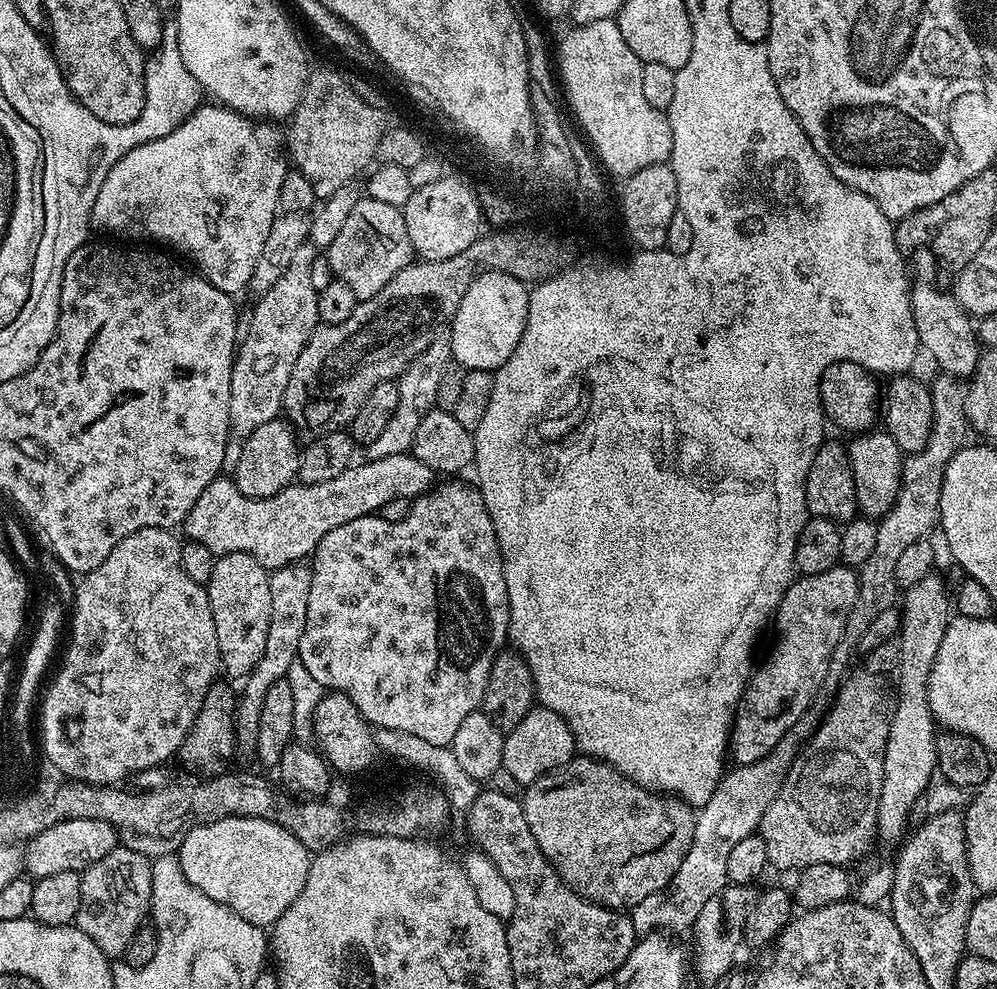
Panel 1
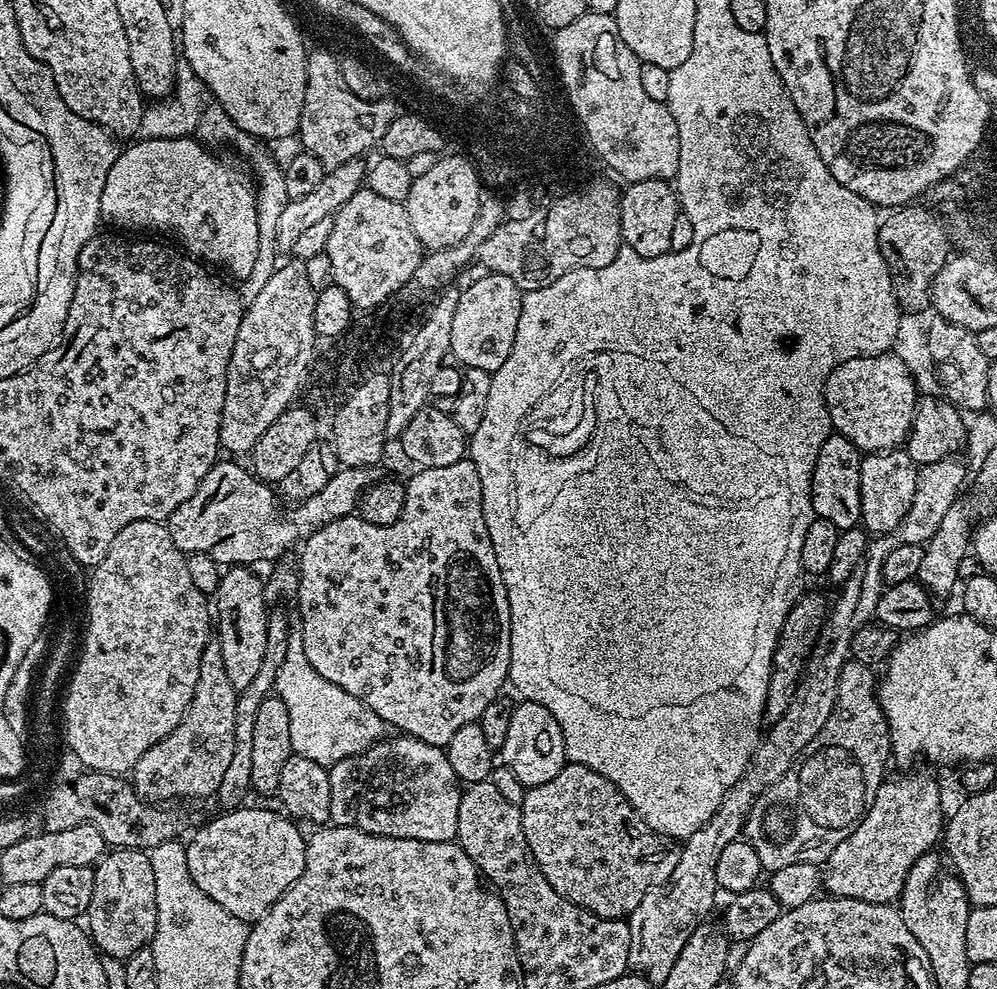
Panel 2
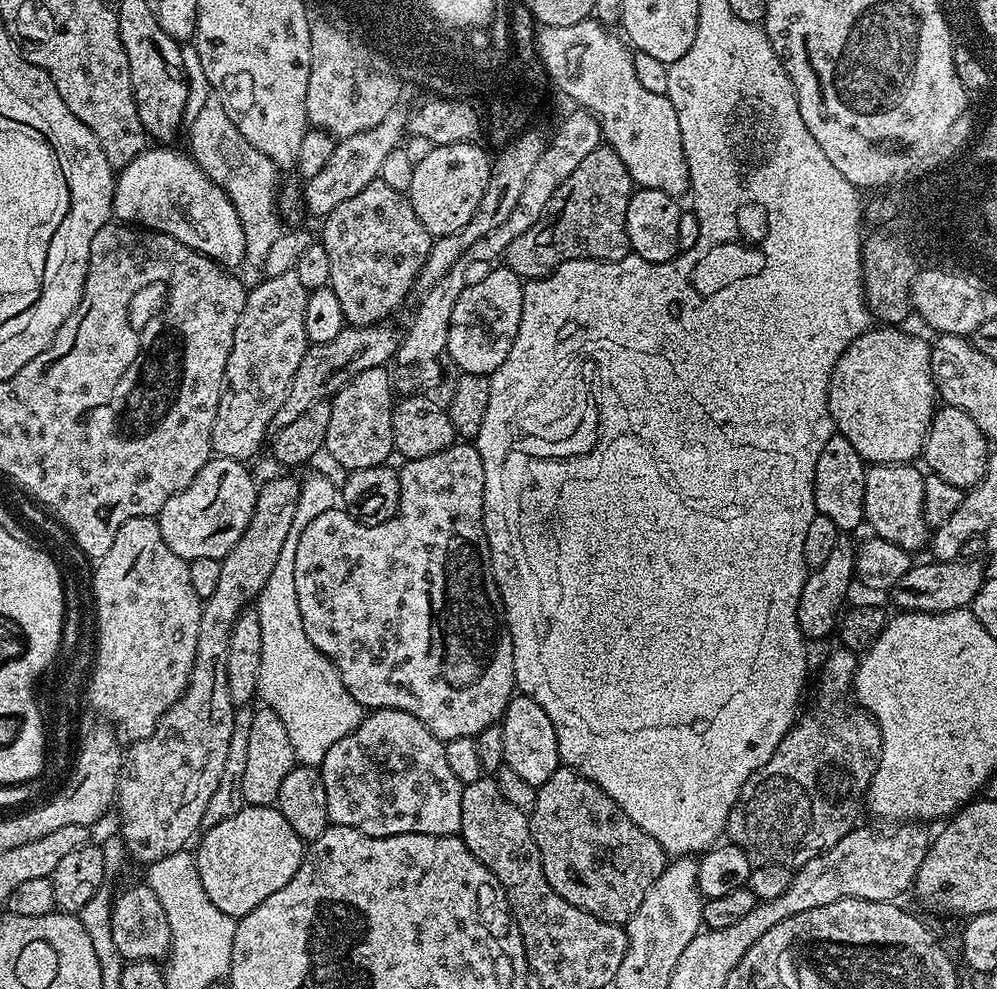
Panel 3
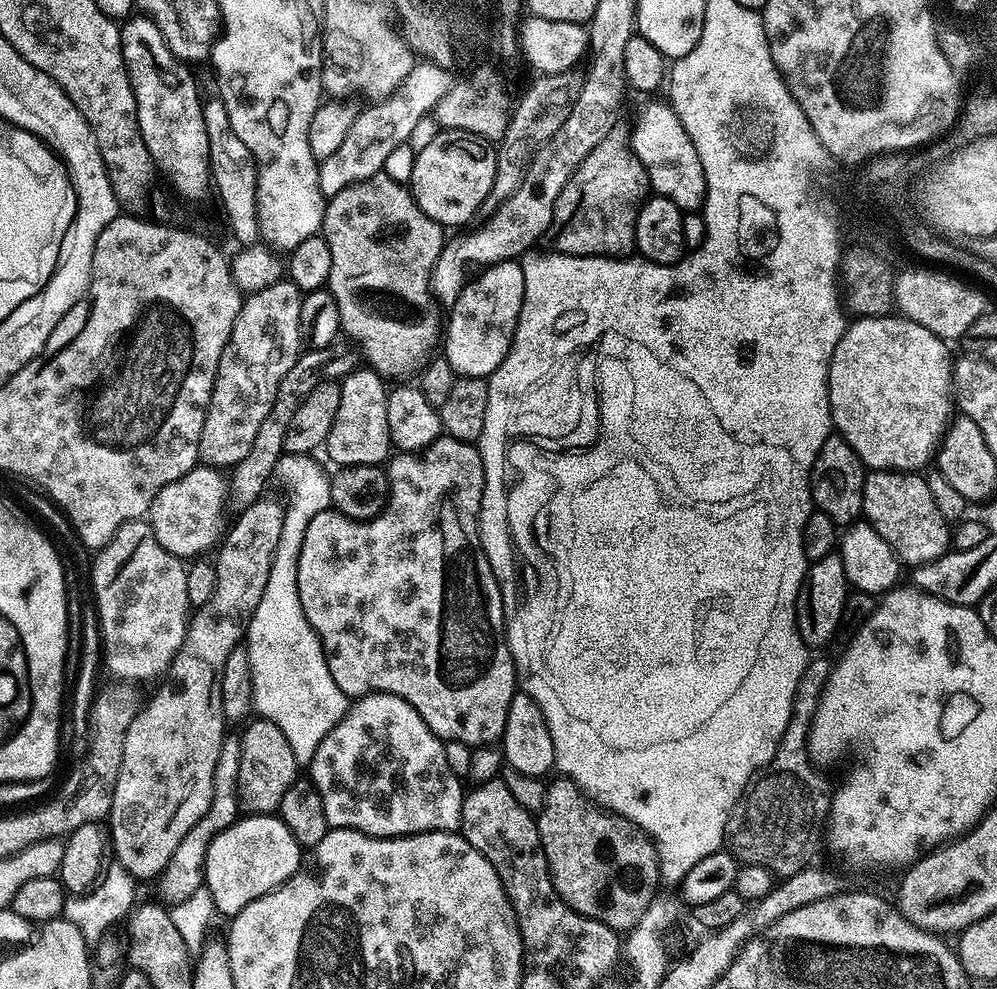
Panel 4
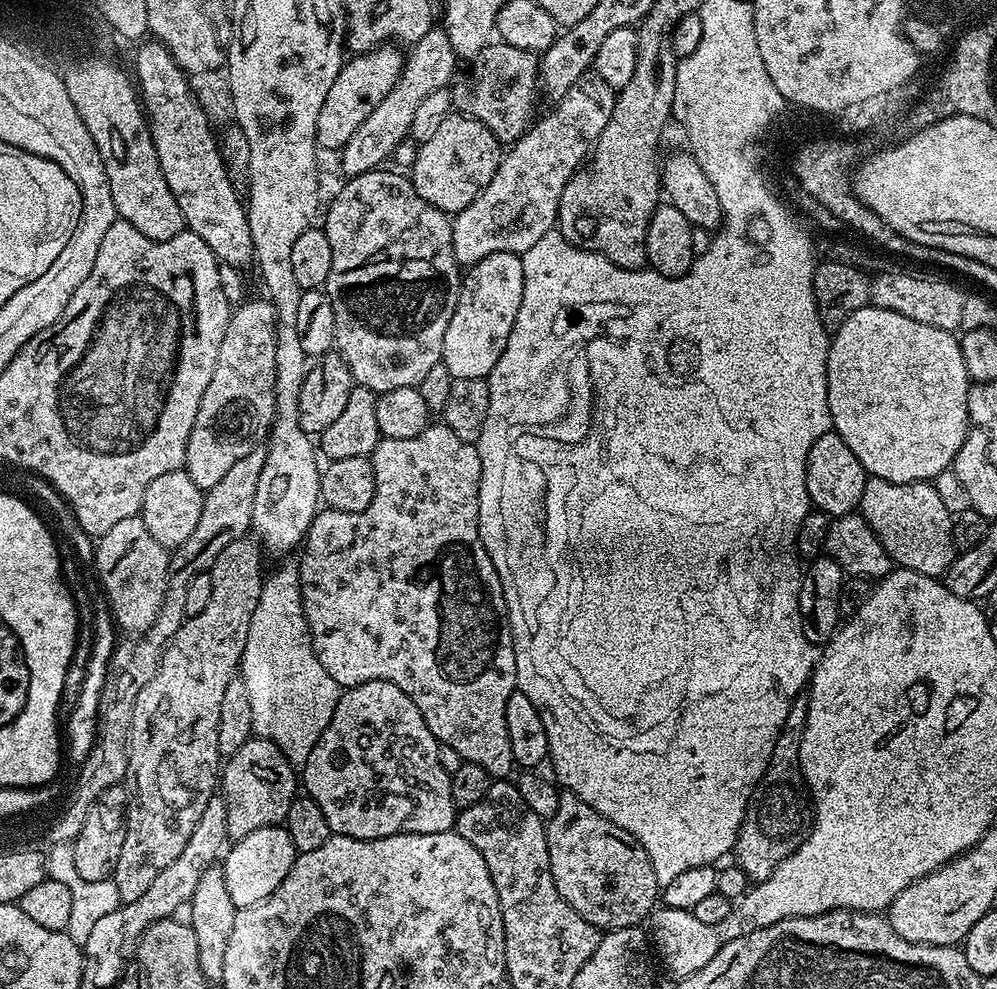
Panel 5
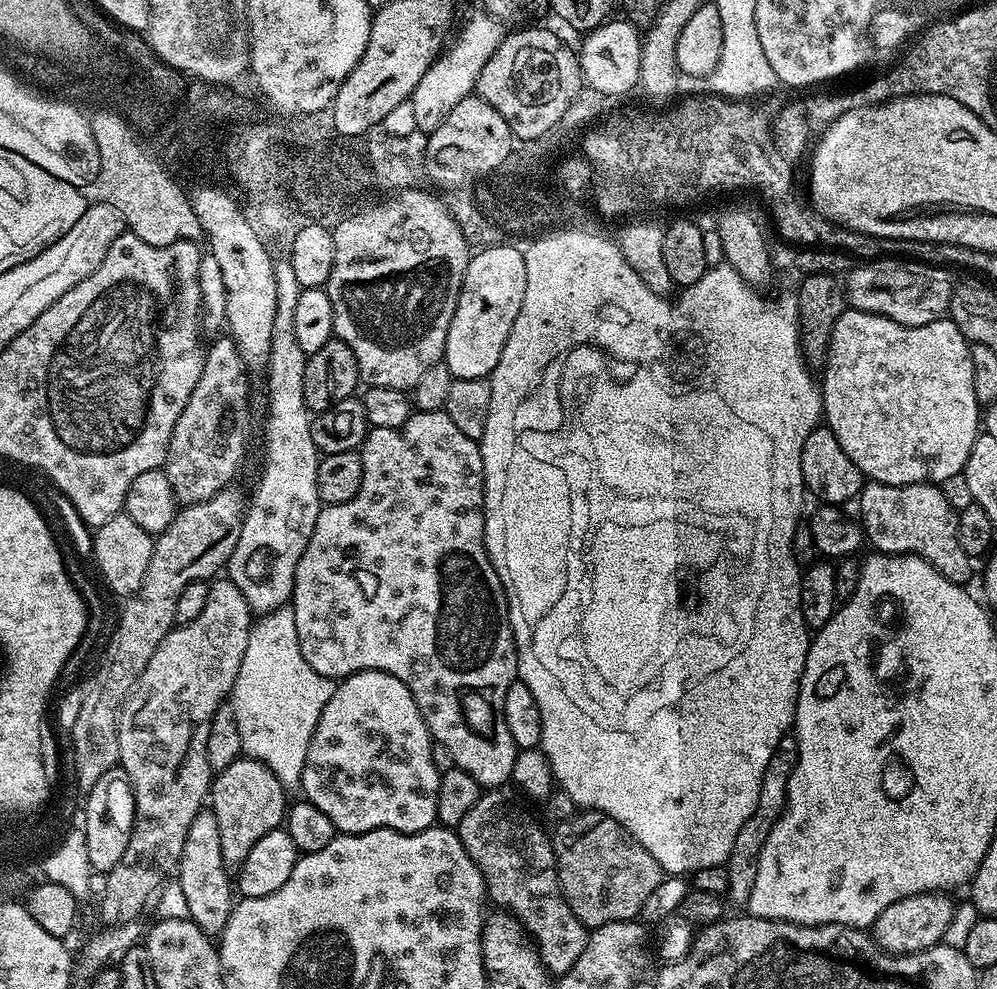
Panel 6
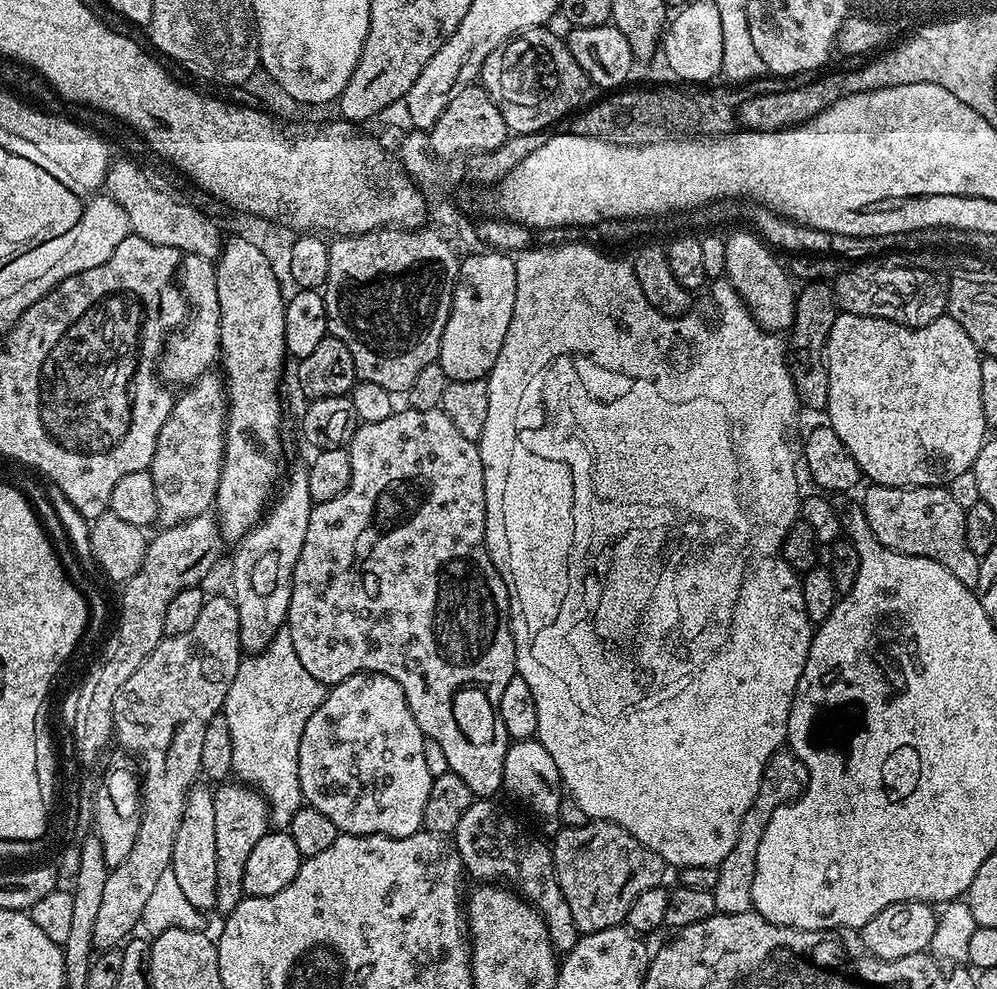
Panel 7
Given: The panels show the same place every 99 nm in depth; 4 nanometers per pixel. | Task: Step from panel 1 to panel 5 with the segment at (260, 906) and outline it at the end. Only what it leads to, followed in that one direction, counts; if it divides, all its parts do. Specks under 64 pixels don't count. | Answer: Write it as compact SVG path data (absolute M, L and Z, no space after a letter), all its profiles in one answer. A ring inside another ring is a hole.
M284 826L254 830L250 834L246 834L246 838L235 841L227 849L226 855L223 857L225 860L222 860L230 902L234 902L234 906L238 909L254 906L258 902L270 898L270 894L274 894L274 890L278 890L282 878L286 878L286 874L290 874L290 866L296 861L297 855L294 842L290 838L287 827Z

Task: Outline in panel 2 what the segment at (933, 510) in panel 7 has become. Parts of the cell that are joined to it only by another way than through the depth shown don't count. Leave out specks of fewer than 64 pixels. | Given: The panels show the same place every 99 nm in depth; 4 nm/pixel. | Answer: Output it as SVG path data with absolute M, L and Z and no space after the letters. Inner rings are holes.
M893 447L890 452L873 452L860 462L860 489L862 510L860 518L863 527L872 534L891 534L906 518L910 502L914 502L914 486L918 465L903 447Z

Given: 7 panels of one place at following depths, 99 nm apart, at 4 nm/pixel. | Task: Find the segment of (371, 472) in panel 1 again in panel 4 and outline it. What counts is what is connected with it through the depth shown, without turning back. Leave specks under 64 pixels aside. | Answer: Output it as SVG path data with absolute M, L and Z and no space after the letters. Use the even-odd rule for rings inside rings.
M197 466L182 474L178 482L170 482L170 486L158 490L146 519L152 525L154 538L158 538L170 554L196 558L215 540L224 508L226 512L225 477L211 466Z

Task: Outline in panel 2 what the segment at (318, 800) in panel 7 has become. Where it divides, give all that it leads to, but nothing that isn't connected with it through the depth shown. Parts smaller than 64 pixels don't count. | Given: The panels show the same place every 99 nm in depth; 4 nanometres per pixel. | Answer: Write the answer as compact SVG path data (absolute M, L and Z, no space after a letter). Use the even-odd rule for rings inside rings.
M392 734L365 752L342 758L328 769L331 823L342 828L361 828L375 836L410 838L422 842L452 842L458 830L458 802L462 785L450 767L443 747L427 744L407 734Z

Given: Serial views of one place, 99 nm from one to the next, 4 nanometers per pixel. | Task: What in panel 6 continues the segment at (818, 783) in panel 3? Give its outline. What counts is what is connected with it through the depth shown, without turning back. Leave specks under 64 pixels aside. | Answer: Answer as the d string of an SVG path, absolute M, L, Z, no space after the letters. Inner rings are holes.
M789 734L783 736L770 758L770 766L766 766L766 774L762 778L762 790L758 794L758 806L756 812L738 830L738 838L734 838L732 852L728 855L726 867L728 870L729 897L747 905L750 898L750 890L754 890L754 877L758 875L758 858L766 838L777 820L784 815L788 803L788 775L792 773L792 767L796 765L796 737Z

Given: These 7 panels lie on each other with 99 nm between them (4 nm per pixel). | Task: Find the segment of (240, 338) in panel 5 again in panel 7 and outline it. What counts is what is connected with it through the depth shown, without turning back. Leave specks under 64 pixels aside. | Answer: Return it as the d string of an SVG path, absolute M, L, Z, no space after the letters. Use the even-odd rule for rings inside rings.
M216 370L203 372L199 380L181 392L184 393L175 397L166 426L162 426L150 469L154 494L158 494L160 511L158 520L164 526L181 524L195 516L203 516L215 505L224 461L224 427L228 421L228 393L223 375Z

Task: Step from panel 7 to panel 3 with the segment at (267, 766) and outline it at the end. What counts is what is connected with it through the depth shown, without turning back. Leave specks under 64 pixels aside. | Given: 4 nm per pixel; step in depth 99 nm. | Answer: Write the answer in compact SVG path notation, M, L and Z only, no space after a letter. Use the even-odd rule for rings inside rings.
M308 476L300 480L298 506L294 506L294 522L290 522L290 530L286 534L286 542L282 542L274 571L270 573L270 578L266 578L266 586L262 586L254 601L254 610L262 626L262 666L258 670L256 691L263 707L274 710L274 714L282 718L282 726L286 726L286 735L290 738L290 746L294 746L297 761L309 766L319 766L326 758L326 750L330 750L338 738L346 738L346 734L356 729L366 715L366 709L352 697L350 690L346 690L338 670L319 652L314 642L306 638L306 630L302 626L302 610L298 610L298 590L294 590L294 554L298 550L298 538L302 530L306 530L306 526L318 518L318 514L333 511L337 504L337 481L327 480L324 476Z

